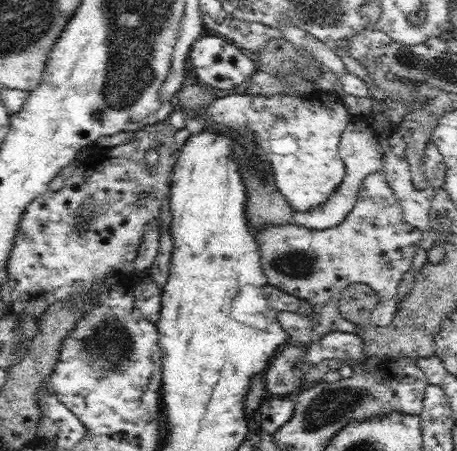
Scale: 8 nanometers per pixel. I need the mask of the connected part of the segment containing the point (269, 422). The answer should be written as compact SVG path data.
M268 397L257 410L256 424L274 435L292 417L294 402L287 397Z

